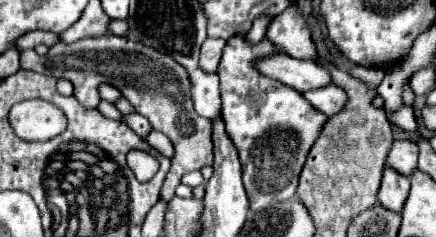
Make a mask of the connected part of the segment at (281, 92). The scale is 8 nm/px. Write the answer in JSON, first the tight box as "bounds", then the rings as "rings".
{"bounds":[217,34,329,212],"rings":[[[245,34],[231,36],[223,48],[223,58],[217,70],[217,76],[221,78],[221,116],[239,150],[243,186],[247,190],[251,212],[265,210],[295,194],[309,148],[313,148],[321,128],[329,120],[325,114],[315,110],[301,92],[257,72],[255,62],[259,58],[279,52],[281,50],[277,50],[269,38],[251,44]]]}

